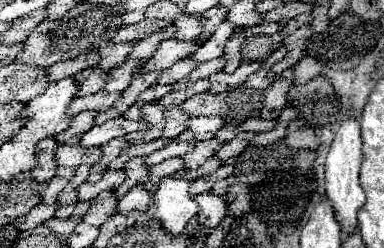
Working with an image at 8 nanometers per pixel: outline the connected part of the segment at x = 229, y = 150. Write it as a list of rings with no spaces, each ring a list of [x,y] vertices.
[[[239,133],[233,141],[225,143],[225,145],[215,153],[215,157],[219,157],[223,163],[225,163],[227,159],[231,159],[231,157],[237,157],[237,155],[251,143],[251,137],[253,137],[253,133]]]

